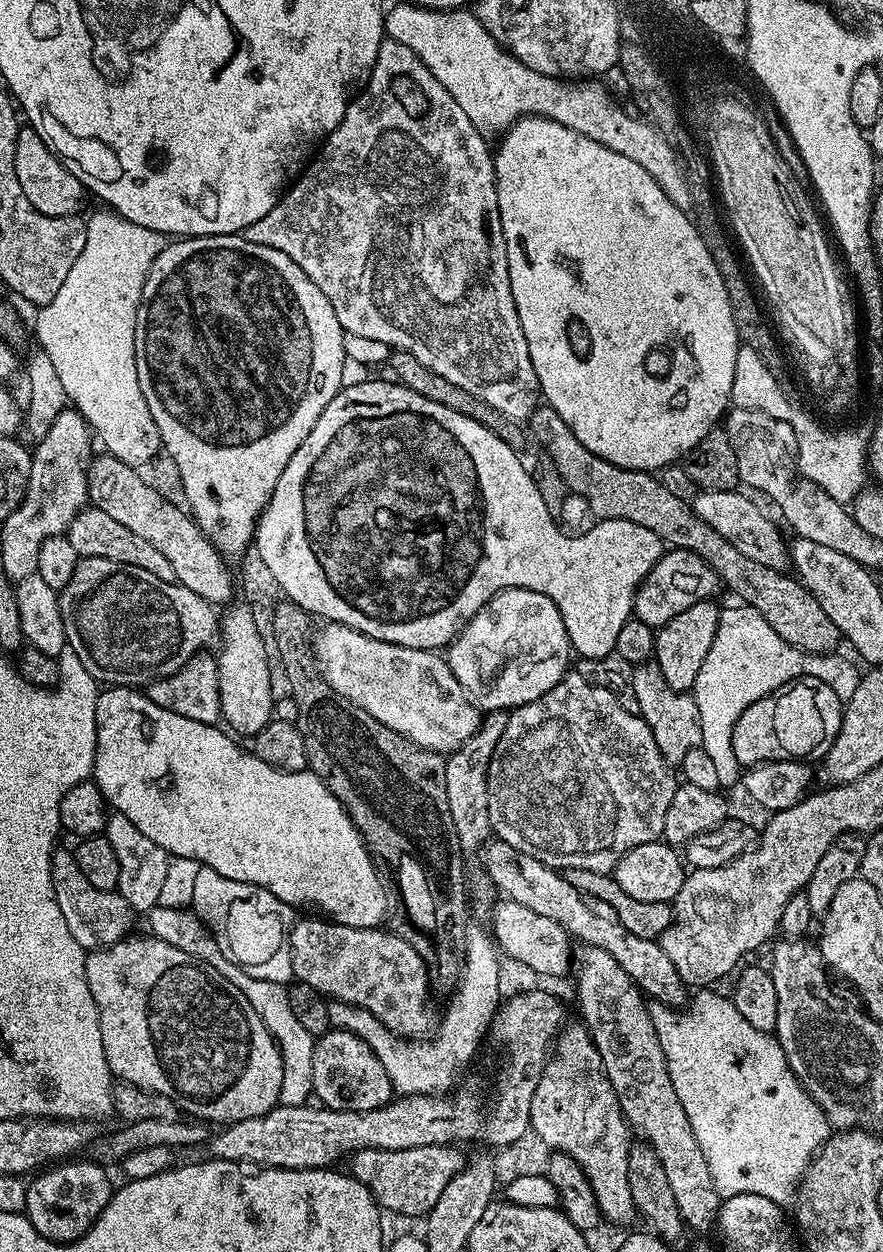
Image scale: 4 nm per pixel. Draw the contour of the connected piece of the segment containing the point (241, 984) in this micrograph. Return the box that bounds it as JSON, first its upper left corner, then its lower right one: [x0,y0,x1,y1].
[146,904,316,1106]

